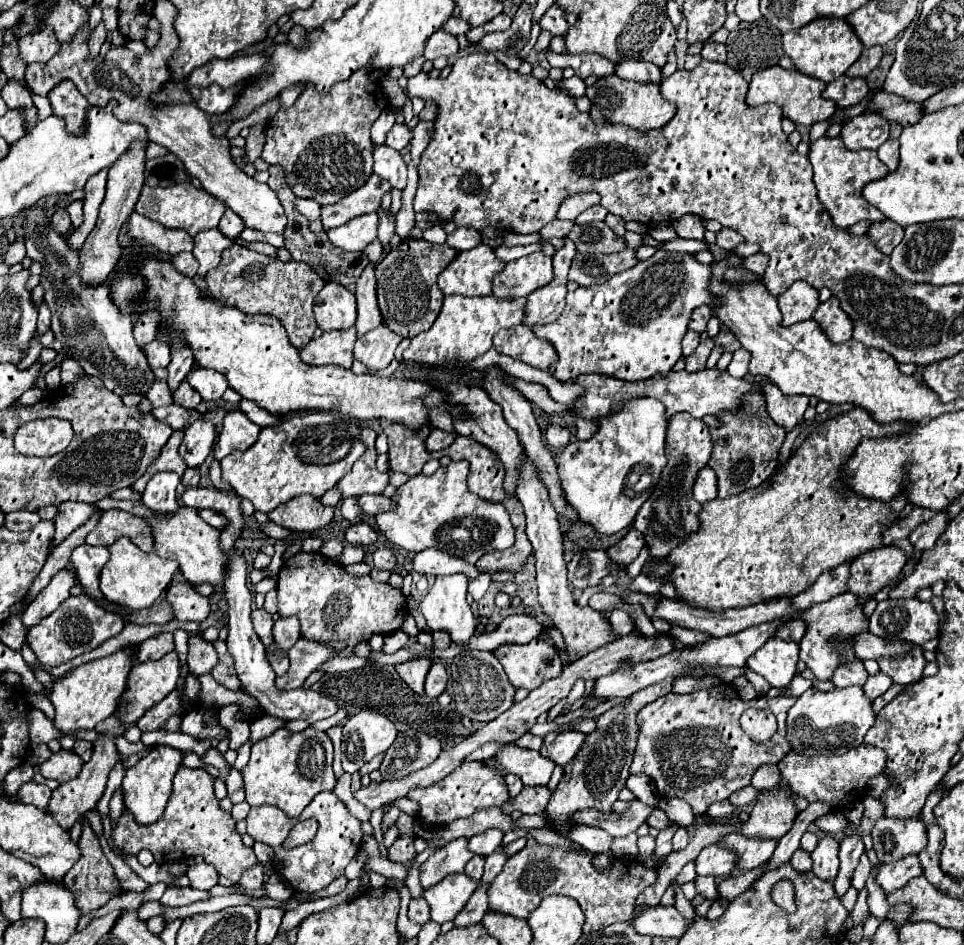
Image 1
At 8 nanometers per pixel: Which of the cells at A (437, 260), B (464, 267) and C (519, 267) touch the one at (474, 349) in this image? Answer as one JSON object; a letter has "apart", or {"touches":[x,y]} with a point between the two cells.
{"A":{"touches":[434,320]},"B":{"touches":[467,296]},"C":{"touches":[508,298]}}

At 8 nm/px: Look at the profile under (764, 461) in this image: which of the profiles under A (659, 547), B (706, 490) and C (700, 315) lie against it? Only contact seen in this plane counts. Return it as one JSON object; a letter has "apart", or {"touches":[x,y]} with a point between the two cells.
{"A":{"touches":[712,447]},"B":{"touches":[716,477]},"C":"apart"}

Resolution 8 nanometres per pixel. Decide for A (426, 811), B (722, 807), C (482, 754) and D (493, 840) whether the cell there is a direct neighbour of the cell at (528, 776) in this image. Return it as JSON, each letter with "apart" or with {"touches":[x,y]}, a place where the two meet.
{"A":{"touches":[498,767]},"B":"apart","C":{"touches":[497,752]},"D":"apart"}

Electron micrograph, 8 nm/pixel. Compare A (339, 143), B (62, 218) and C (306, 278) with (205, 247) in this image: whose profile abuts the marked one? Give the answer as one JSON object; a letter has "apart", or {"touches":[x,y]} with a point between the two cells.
{"A":"apart","B":"apart","C":{"touches":[219,261]}}

